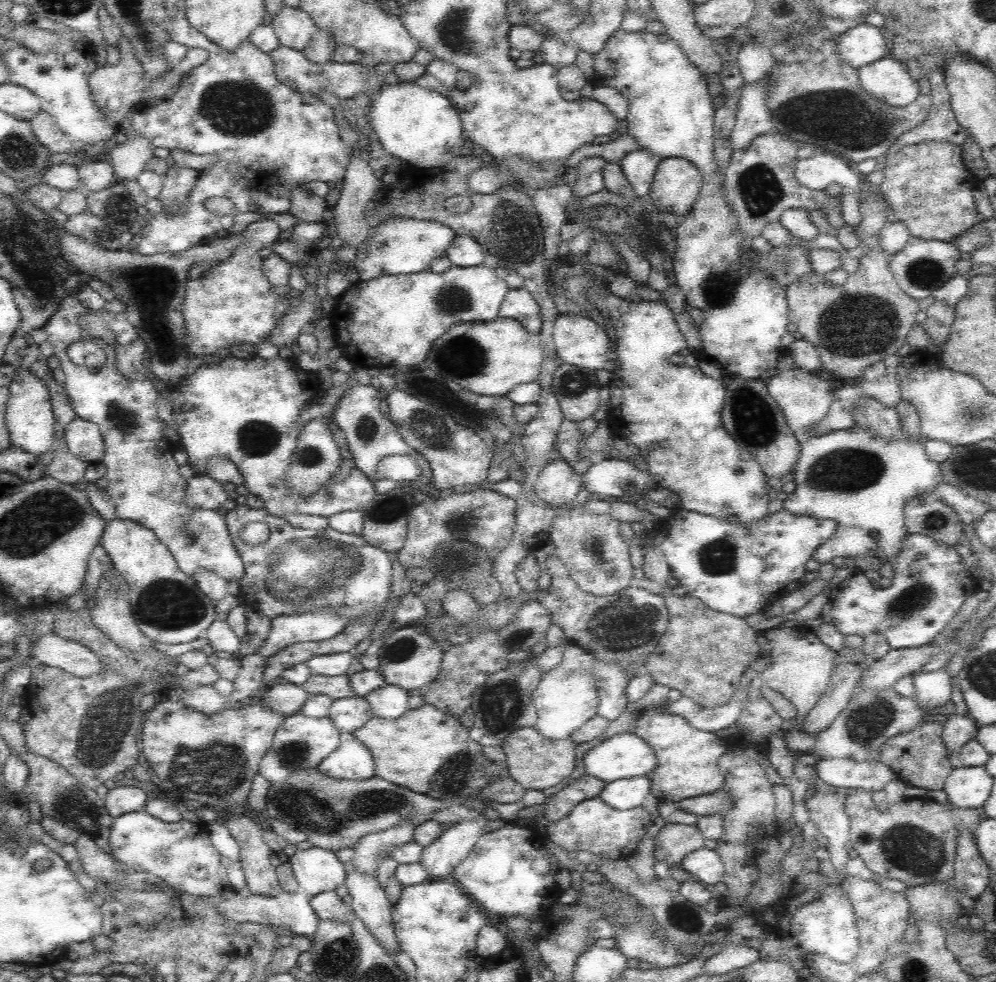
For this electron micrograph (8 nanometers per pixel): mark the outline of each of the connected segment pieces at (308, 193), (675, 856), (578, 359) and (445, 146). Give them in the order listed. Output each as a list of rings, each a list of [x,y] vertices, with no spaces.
[[[298,182],[290,194],[290,208],[288,212],[294,215],[300,223],[320,222],[322,214],[328,208],[325,198],[320,198],[312,191],[312,184]]]
[[[666,822],[666,824],[657,832],[653,838],[655,846],[655,858],[658,861],[665,862],[670,867],[680,866],[682,859],[694,852],[698,848],[704,848],[704,835],[696,825],[676,824]]]
[[[576,313],[559,315],[553,326],[553,346],[562,363],[594,371],[604,368],[609,361],[610,340],[601,324]]]
[[[414,82],[382,85],[370,107],[369,117],[378,141],[388,151],[388,157],[398,156],[400,160],[414,162],[425,169],[460,154],[464,132],[458,109],[450,98],[427,86],[418,86]]]

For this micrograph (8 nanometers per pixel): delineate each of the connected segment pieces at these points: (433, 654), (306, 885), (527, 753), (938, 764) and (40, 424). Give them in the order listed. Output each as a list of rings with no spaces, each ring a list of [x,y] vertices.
[[[415,625],[392,627],[380,646],[378,672],[384,677],[384,682],[414,690],[430,684],[439,675],[444,651],[430,635],[422,633]]]
[[[300,846],[288,862],[291,863],[299,890],[310,897],[319,892],[334,891],[347,879],[344,861],[326,848]]]
[[[536,727],[517,728],[502,740],[502,748],[506,753],[504,766],[507,766],[510,776],[526,790],[546,790],[557,786],[564,778],[574,772],[576,765],[575,749],[577,744],[571,737],[550,740],[542,736]]]
[[[939,720],[923,722],[911,731],[888,739],[881,749],[882,762],[886,763],[907,786],[926,790],[943,790],[948,774],[953,770],[948,749],[941,737],[943,725]]]
[[[19,368],[8,387],[9,397],[4,419],[6,419],[11,444],[20,446],[32,454],[40,455],[48,452],[54,442],[54,415],[46,385],[30,369]]]

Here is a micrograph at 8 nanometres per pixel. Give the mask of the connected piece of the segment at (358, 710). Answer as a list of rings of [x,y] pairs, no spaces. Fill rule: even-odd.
[[[360,695],[333,700],[328,714],[340,733],[353,733],[364,726],[372,715],[369,702]]]

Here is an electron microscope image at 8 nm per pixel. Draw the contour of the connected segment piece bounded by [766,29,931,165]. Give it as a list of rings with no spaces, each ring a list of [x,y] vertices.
[[[827,29],[824,34],[824,44],[814,58],[796,64],[778,61],[766,76],[773,129],[794,140],[822,146],[826,152],[846,158],[851,165],[867,158],[882,161],[885,152],[902,134],[927,118],[931,95],[919,94],[902,108],[876,99],[860,87],[858,69],[841,62],[837,56],[837,36],[832,36]]]

